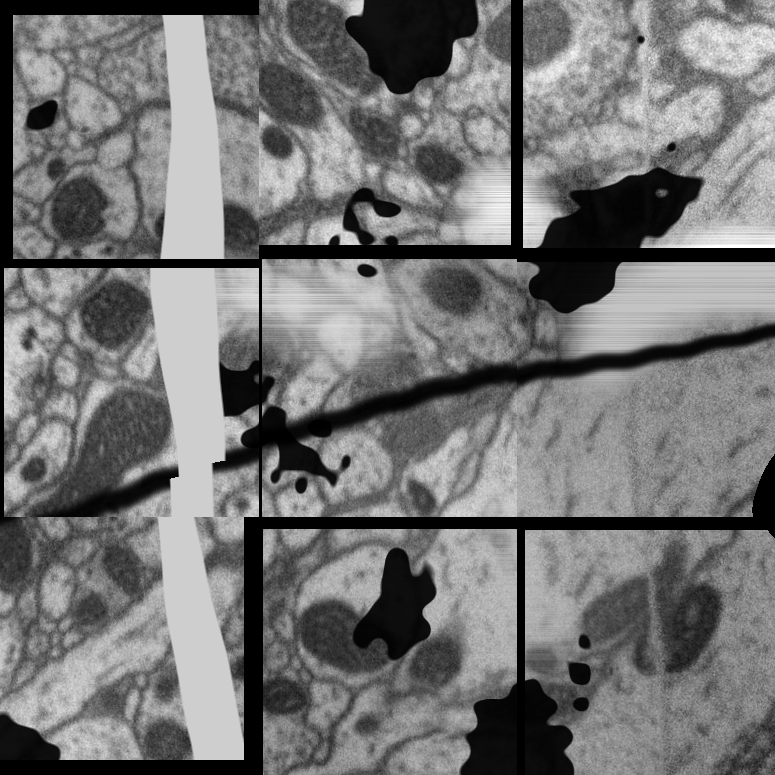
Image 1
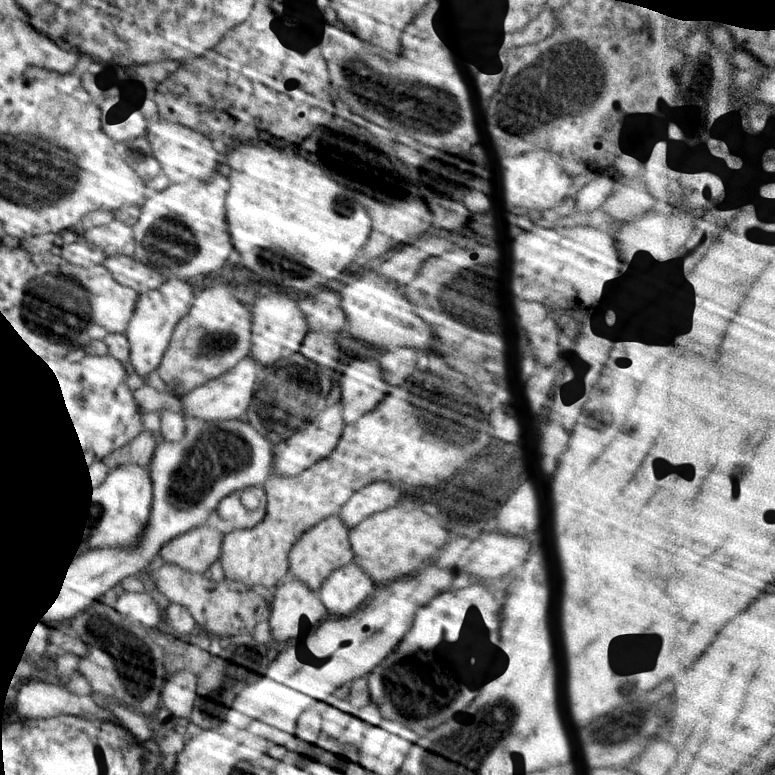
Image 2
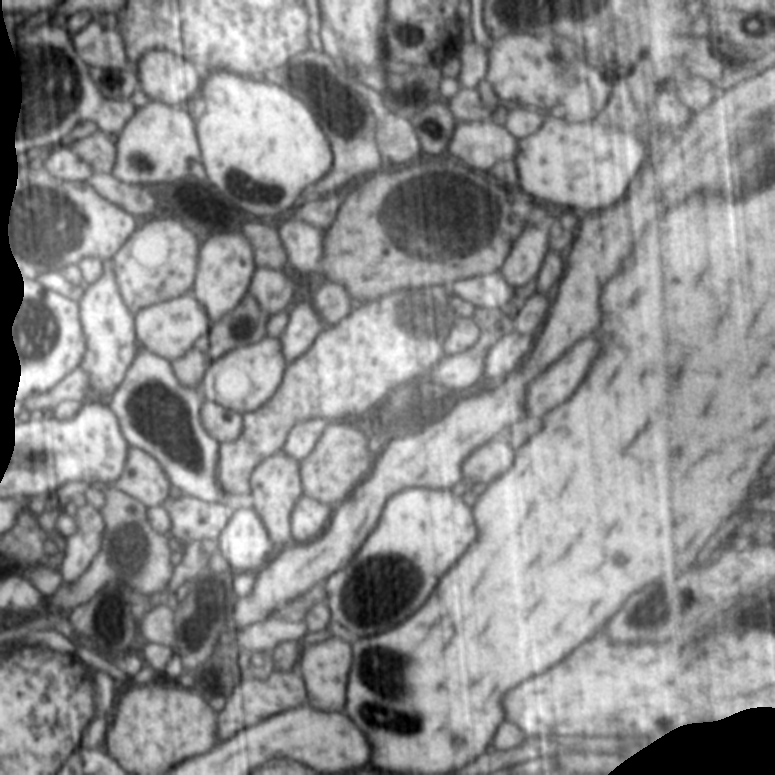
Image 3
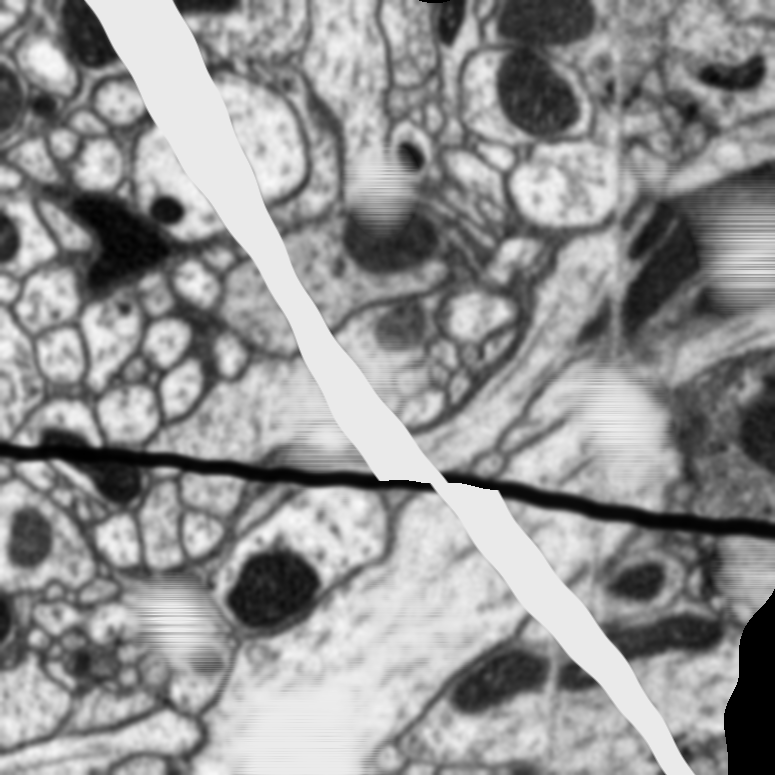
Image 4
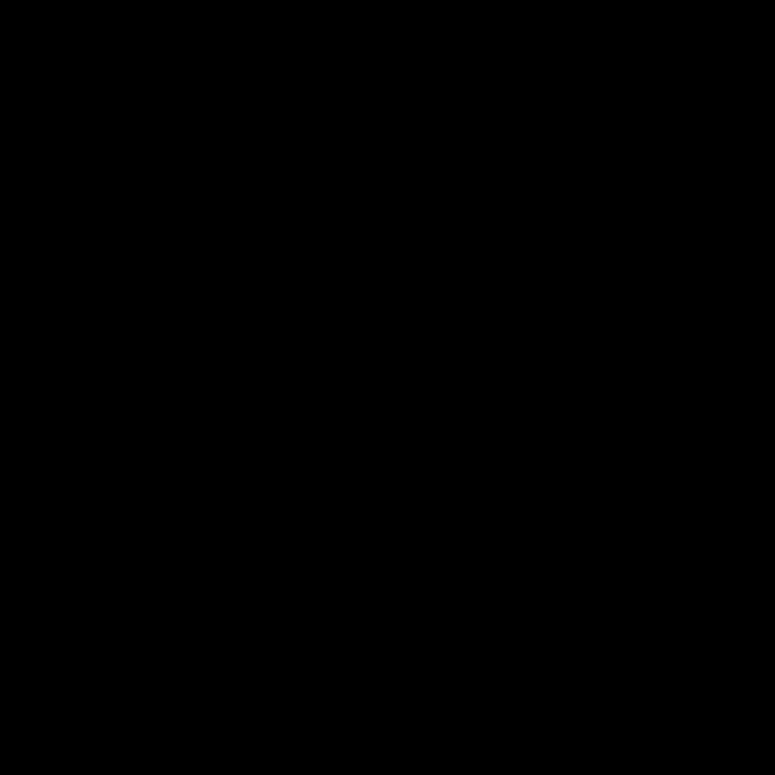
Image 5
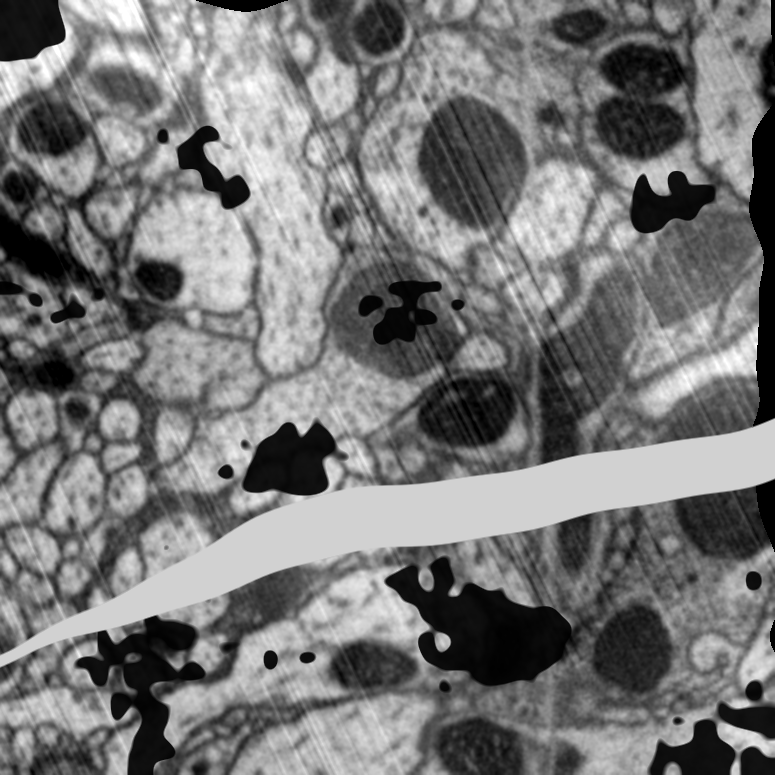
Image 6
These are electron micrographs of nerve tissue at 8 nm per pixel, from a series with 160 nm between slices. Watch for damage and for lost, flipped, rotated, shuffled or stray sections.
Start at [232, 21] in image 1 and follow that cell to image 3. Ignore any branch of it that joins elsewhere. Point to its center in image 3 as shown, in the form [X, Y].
[173, 5]

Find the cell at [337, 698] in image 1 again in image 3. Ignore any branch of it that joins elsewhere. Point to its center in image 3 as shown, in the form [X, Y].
[326, 668]

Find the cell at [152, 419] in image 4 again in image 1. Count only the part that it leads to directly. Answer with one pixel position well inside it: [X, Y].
[304, 393]

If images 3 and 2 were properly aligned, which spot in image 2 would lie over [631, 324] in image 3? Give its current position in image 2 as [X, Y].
[634, 412]

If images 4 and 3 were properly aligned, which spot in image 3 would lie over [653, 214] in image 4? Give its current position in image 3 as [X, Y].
[691, 163]

